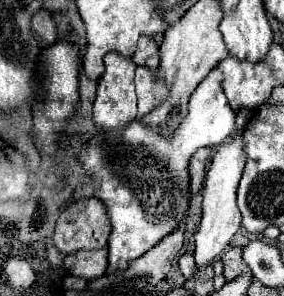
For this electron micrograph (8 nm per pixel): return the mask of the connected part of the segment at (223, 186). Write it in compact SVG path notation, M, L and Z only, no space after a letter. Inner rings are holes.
M240 133L238 137L234 137L234 141L218 147L212 167L208 171L208 179L206 179L206 187L204 187L204 201L202 201L202 219L200 219L200 227L194 235L196 273L204 271L208 265L212 265L220 257L220 253L228 247L232 235L240 229L242 215L240 215L240 209L236 207L236 187L238 187L238 181L242 175L242 165L244 165L244 157L242 157L242 133Z

